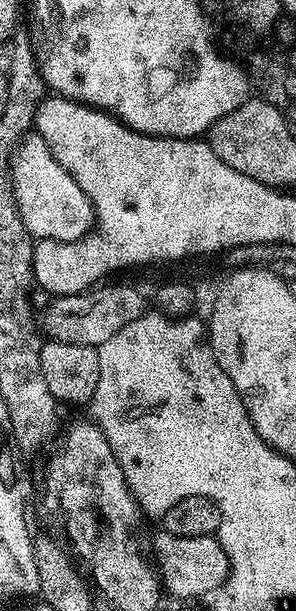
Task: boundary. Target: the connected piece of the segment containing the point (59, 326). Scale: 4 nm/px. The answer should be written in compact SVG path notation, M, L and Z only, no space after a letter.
M117 284L113 288L103 287L96 286L85 292L48 299L46 335L57 342L98 349L100 344L109 342L117 330L125 330L129 322L137 322L137 318L148 311L148 297L146 300L137 289L125 284Z

